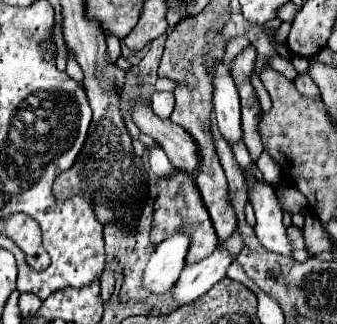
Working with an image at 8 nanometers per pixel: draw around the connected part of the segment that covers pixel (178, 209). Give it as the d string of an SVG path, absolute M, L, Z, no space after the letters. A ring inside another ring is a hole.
M175 171L173 177L169 179L157 179L157 203L155 203L155 223L153 223L153 233L151 233L151 241L153 243L161 243L167 237L171 237L173 233L177 233L179 229L187 229L193 237L191 237L191 249L187 253L187 263L199 263L203 259L207 259L213 249L217 247L219 239L217 233L213 229L213 223L209 219L209 213L199 197L199 191L195 189L195 185L191 185L191 177L183 177L183 173Z

